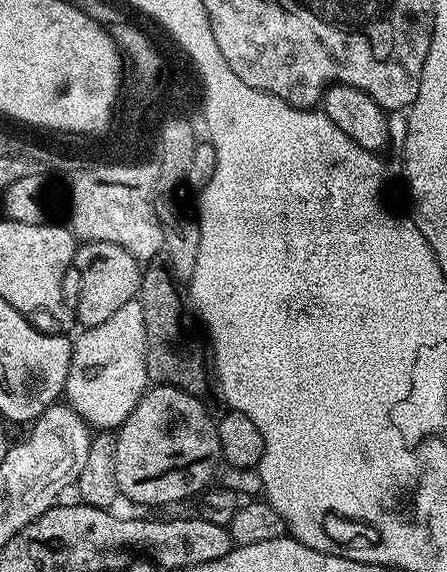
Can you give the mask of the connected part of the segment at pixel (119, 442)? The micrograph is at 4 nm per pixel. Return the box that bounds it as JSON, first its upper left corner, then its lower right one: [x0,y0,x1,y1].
[113,385,221,507]

